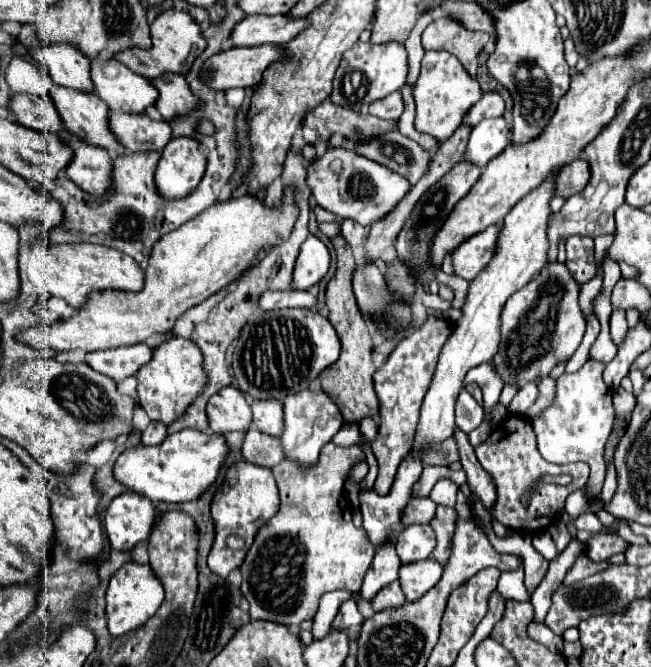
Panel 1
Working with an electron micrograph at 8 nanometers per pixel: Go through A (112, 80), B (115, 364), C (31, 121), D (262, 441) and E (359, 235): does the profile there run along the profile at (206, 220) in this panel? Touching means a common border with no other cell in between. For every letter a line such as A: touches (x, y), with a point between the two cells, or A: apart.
A: apart
B: touches (116, 347)
C: apart
D: apart
E: apart

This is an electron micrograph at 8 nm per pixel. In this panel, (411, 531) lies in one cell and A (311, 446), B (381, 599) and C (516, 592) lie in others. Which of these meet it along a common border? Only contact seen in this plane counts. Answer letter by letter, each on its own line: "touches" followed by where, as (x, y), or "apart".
A: apart
B: apart
C: apart

